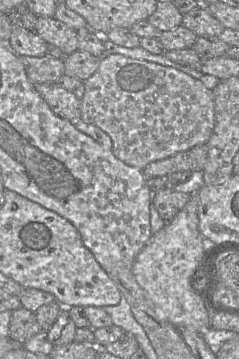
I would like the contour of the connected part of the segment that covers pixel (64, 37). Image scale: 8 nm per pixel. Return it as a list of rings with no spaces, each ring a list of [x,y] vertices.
[[[39,17],[35,32],[67,56],[78,50],[77,32],[54,17]]]

